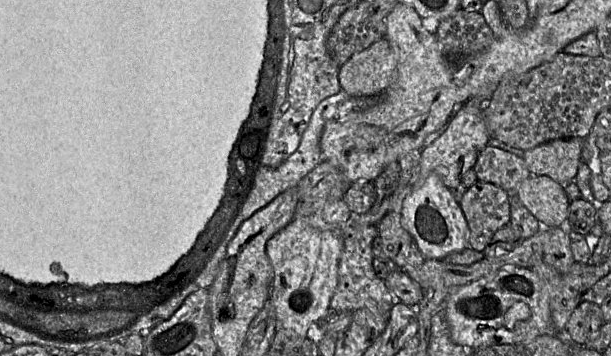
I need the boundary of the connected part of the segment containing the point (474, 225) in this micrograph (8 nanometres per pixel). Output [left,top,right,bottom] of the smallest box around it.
[459,181,510,252]

